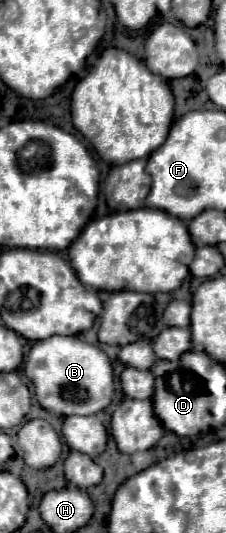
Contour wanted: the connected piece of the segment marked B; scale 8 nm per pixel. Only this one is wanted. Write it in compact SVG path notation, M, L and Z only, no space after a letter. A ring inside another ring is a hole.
M50 336L34 342L24 364L26 376L36 386L36 400L42 408L58 414L90 416L104 410L114 396L114 372L110 358L99 346L84 342L78 336Z

